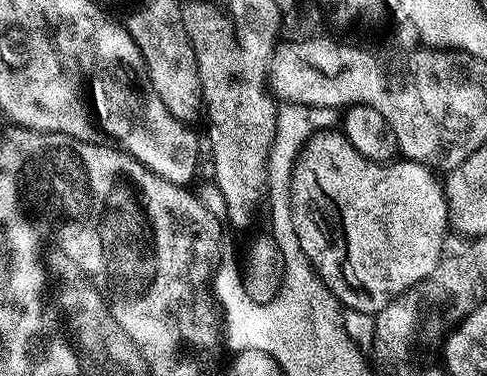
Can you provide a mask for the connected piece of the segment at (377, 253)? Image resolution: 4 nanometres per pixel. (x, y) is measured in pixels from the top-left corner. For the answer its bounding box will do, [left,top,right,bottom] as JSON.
[290,129,451,316]

